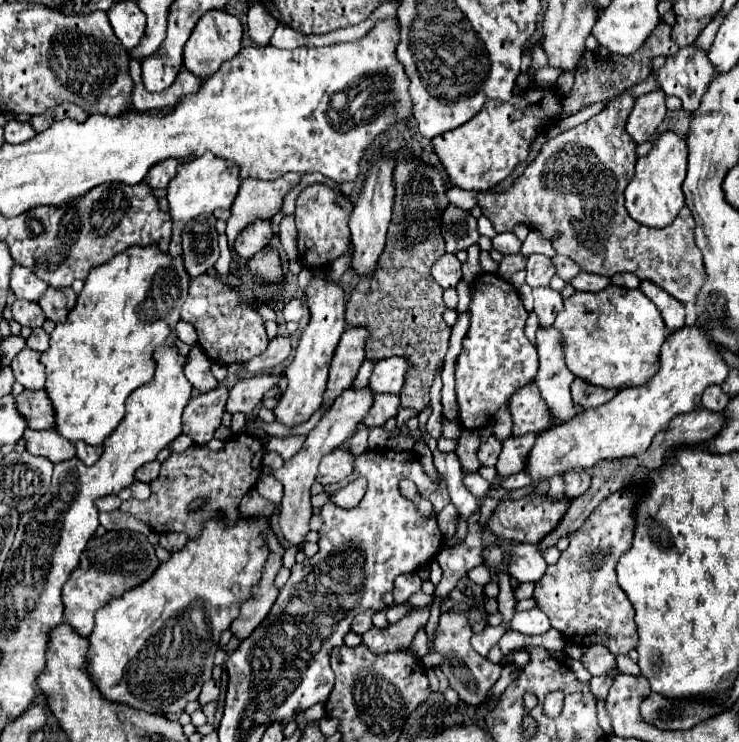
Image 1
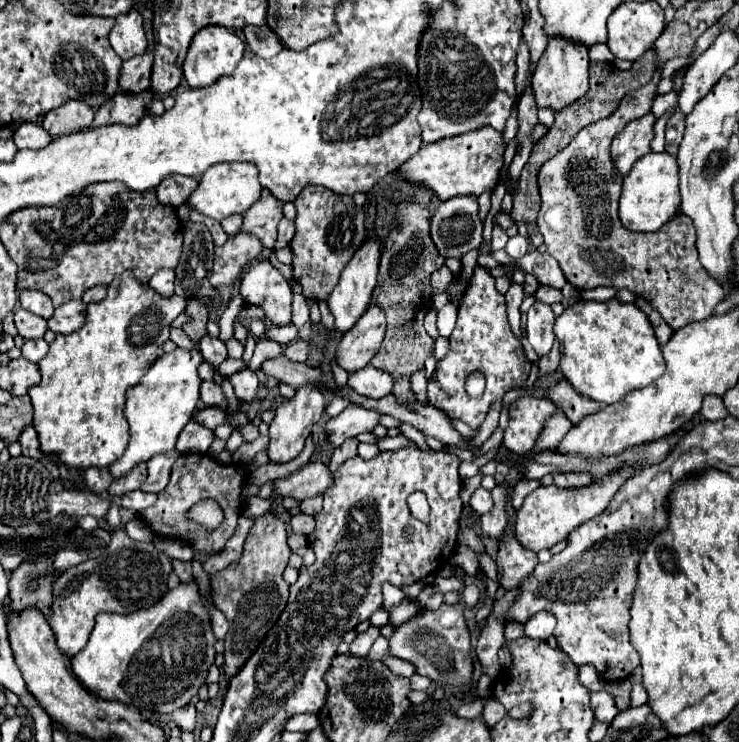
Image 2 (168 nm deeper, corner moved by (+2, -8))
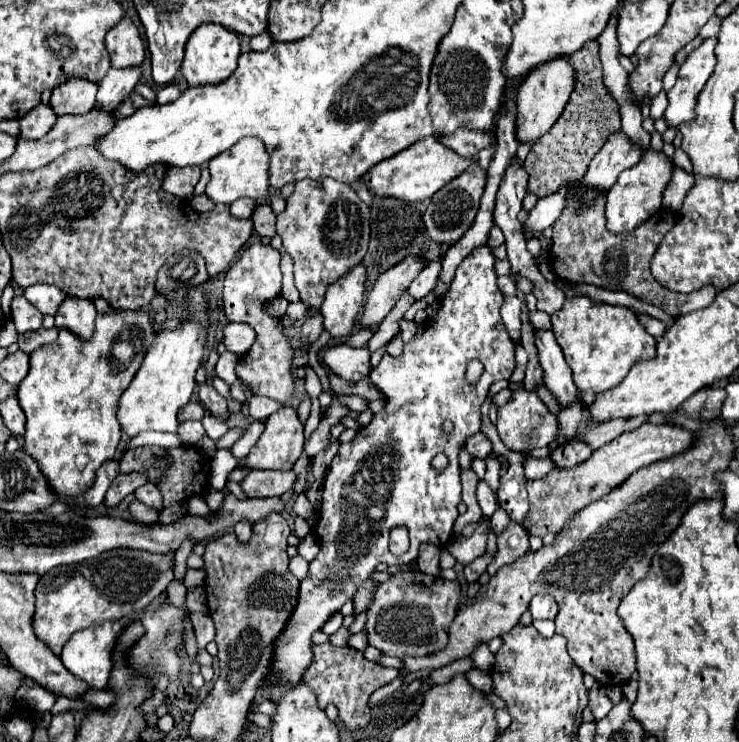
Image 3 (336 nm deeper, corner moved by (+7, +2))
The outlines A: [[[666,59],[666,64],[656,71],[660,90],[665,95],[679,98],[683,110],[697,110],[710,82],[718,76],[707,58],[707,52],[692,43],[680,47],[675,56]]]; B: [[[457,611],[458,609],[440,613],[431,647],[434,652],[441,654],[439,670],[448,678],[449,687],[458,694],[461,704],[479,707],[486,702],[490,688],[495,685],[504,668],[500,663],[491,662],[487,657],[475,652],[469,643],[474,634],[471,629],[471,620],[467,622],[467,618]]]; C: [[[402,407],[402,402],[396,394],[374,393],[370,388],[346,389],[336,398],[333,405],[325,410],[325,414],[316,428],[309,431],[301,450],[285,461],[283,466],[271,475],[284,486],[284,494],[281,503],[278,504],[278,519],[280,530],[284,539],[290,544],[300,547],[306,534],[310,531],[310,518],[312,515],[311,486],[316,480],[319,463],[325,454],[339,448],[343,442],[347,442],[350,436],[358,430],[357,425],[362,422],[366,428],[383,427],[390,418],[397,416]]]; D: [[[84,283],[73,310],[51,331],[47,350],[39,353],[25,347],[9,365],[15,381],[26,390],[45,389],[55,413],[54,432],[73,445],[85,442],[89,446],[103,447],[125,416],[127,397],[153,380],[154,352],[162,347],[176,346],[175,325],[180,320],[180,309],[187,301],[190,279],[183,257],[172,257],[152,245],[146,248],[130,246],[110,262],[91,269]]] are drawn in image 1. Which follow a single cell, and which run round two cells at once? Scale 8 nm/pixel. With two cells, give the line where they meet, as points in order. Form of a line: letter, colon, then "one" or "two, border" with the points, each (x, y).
A: one
B: one
C: two, border (374, 393), (371, 405), (362, 421)
D: two, border (40, 353), (39, 360), (44, 366), (44, 388)

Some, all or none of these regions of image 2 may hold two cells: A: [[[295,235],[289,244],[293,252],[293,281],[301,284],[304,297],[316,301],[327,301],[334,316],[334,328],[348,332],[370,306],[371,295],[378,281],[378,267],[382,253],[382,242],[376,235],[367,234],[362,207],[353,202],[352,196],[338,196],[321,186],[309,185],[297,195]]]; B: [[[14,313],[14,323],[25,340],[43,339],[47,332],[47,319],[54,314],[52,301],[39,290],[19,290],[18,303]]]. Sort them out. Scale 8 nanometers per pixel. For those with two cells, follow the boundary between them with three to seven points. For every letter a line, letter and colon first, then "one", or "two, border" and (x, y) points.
A: two, border (367, 234), (342, 269), (327, 299)
B: two, border (18, 307), (36, 313), (46, 319)

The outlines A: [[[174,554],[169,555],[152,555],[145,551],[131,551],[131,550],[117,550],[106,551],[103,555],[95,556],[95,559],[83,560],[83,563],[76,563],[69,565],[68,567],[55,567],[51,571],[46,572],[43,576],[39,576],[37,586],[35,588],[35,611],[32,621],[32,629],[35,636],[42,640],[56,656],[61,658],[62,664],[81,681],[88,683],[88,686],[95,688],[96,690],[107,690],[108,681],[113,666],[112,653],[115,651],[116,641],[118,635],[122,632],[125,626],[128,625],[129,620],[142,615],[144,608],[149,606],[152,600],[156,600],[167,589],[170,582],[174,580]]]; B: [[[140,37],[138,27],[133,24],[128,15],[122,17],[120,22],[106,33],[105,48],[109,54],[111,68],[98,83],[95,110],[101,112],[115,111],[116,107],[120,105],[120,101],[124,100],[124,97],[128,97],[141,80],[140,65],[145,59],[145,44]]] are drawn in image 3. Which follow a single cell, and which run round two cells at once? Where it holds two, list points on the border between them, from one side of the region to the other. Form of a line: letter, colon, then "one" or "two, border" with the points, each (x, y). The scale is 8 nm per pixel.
A: two, border (128, 620), (126, 618), (106, 620), (99, 624), (79, 629), (63, 644), (59, 656)
B: two, border (139, 67), (125, 67), (111, 68)

